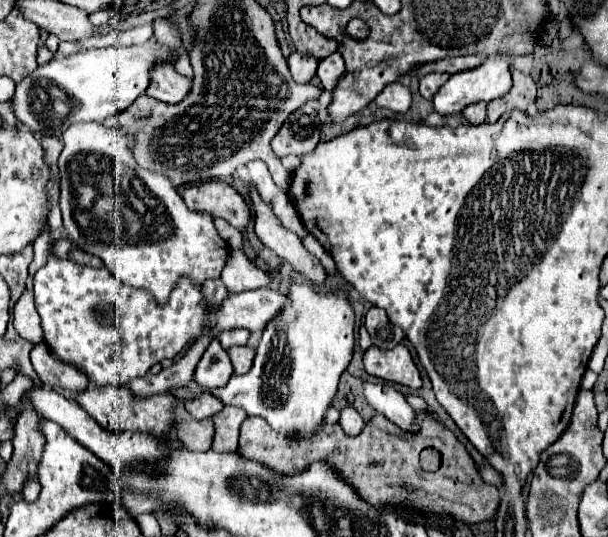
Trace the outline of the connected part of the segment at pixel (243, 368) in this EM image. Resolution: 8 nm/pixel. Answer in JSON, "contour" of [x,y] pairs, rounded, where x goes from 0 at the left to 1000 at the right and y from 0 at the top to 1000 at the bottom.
{"contour":[[[378,646],[375,657],[378,657],[388,698],[398,698],[398,695],[411,691],[411,680],[414,680],[418,657],[421,657],[418,650],[411,650],[411,646]]]}

